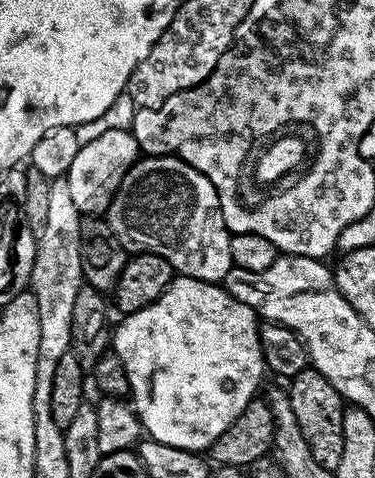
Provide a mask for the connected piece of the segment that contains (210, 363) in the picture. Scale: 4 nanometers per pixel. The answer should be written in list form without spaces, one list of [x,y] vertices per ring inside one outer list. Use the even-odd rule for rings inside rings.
[[[176,274],[153,305],[145,305],[145,309],[118,321],[119,328],[116,326],[113,331],[113,352],[125,367],[130,394],[135,395],[135,413],[150,438],[182,451],[206,452],[233,425],[245,405],[256,398],[255,390],[265,376],[259,340],[261,319],[220,284]]]

